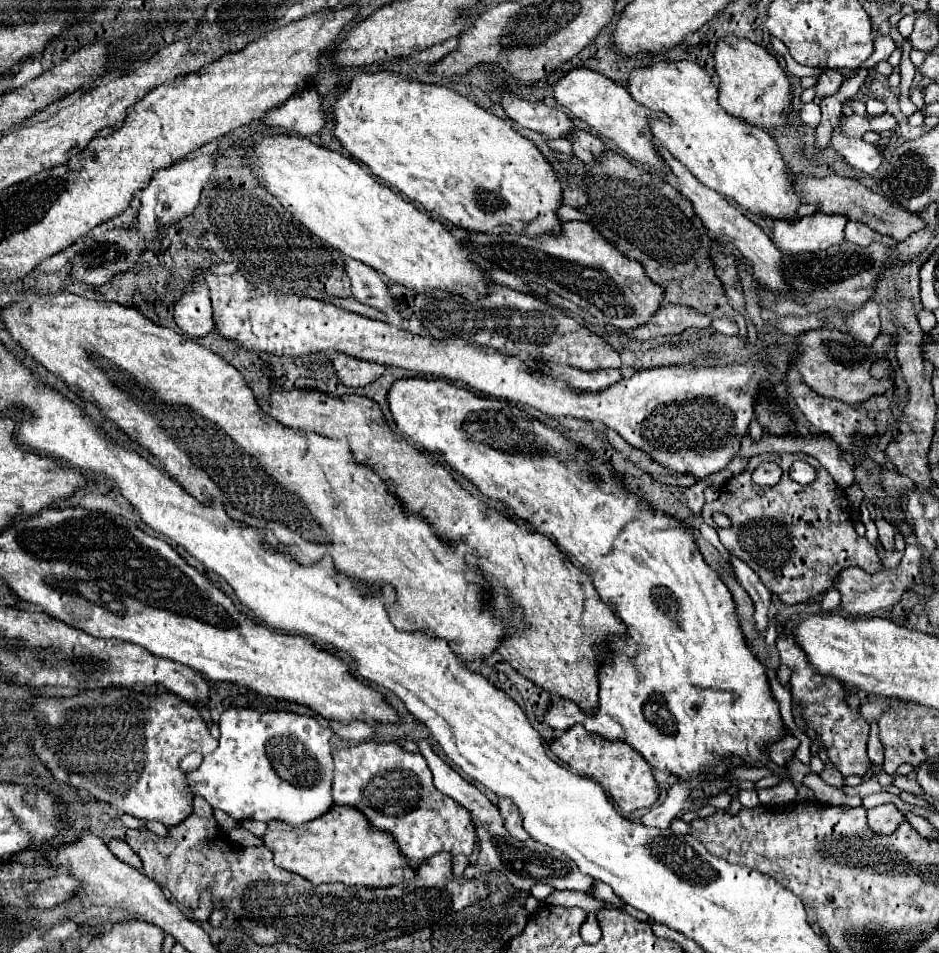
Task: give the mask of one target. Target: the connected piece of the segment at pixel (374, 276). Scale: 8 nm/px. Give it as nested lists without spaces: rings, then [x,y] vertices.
[[[344,257],[344,269],[352,281],[352,297],[356,301],[376,309],[386,309],[394,305],[386,281],[382,281],[382,277],[372,267],[352,257]]]

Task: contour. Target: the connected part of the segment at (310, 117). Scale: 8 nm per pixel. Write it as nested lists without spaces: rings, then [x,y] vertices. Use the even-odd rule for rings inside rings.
[[[306,89],[300,95],[292,95],[286,103],[276,109],[270,109],[268,117],[262,121],[266,125],[278,125],[288,133],[312,135],[318,133],[326,117],[320,105],[320,95],[314,89]]]

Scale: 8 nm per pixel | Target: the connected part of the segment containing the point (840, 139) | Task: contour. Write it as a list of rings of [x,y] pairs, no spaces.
[[[842,125],[832,127],[832,147],[838,155],[842,155],[852,167],[864,171],[864,173],[874,173],[880,163],[882,155],[878,149],[870,143],[864,143],[862,139],[852,139],[842,131]]]

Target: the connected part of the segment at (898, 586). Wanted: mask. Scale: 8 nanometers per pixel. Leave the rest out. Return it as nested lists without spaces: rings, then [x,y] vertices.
[[[904,549],[904,557],[898,567],[888,569],[882,567],[876,573],[866,573],[860,567],[846,567],[838,575],[838,591],[842,593],[840,601],[840,611],[846,615],[870,615],[878,609],[892,607],[900,601],[902,593],[912,585],[912,583],[922,583],[920,581],[920,549]]]

